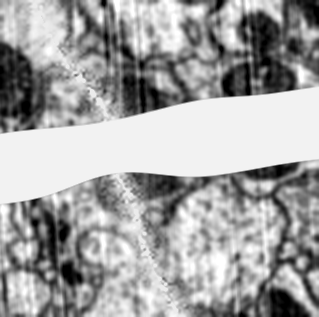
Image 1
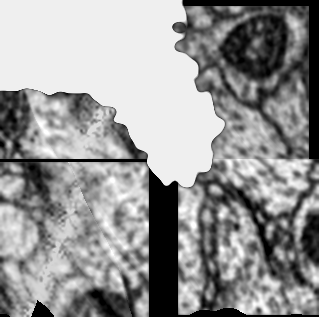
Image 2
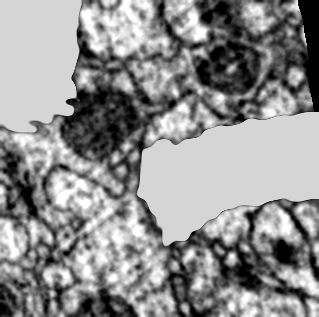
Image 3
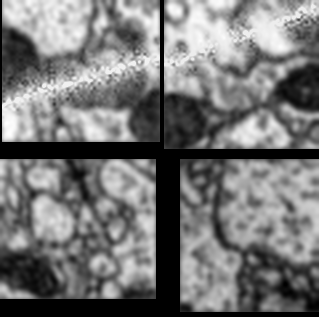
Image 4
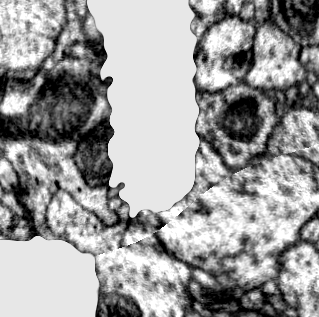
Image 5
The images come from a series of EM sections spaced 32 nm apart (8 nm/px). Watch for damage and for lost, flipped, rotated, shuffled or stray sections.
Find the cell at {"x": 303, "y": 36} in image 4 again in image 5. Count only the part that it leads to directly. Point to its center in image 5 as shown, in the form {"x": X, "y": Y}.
{"x": 224, "y": 55}

